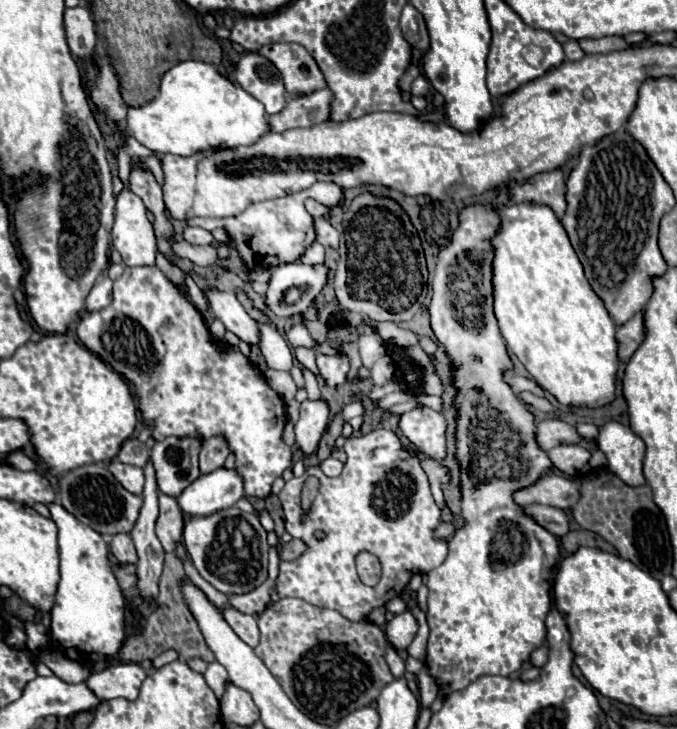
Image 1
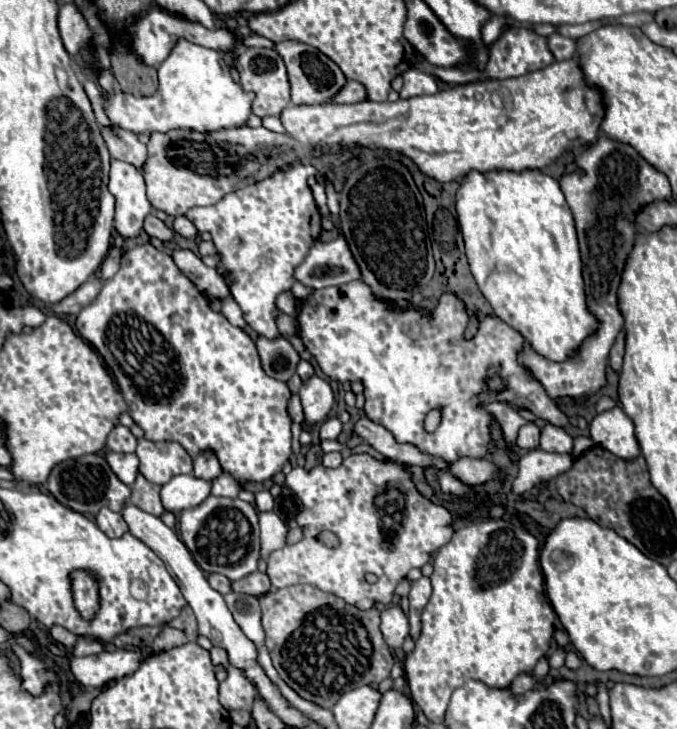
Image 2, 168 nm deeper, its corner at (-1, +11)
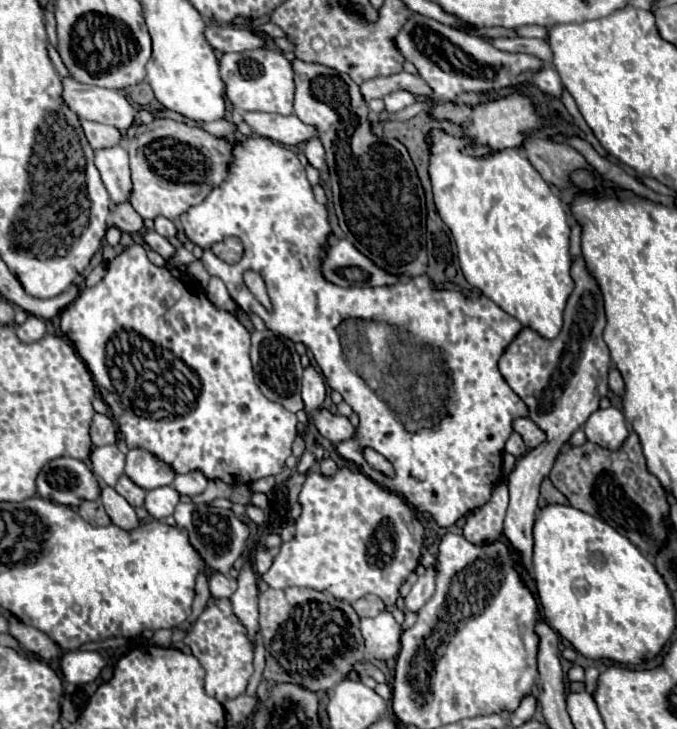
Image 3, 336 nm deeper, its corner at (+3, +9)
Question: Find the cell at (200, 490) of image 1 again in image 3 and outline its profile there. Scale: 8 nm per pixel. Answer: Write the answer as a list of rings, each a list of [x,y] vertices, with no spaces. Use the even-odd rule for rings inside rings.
[[[158,487],[146,493],[144,509],[150,513],[152,519],[166,519],[174,513],[174,507],[178,505],[178,491],[172,487]]]

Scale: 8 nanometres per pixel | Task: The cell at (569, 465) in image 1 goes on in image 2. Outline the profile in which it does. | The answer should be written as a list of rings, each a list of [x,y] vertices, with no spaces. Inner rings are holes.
[[[546,425],[542,429],[540,449],[548,453],[572,453],[572,447],[574,447],[574,437],[568,435],[562,427]]]

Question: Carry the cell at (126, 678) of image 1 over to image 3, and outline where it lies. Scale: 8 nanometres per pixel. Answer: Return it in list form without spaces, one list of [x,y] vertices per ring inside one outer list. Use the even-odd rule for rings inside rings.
[[[70,651],[60,659],[60,669],[68,683],[84,685],[94,681],[106,663],[96,651]]]

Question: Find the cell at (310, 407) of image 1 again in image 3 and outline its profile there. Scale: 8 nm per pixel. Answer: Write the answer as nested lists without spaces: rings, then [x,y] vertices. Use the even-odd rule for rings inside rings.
[[[308,365],[304,369],[304,377],[302,377],[302,399],[304,399],[306,413],[312,413],[314,409],[322,407],[324,397],[326,397],[324,379],[312,365]]]

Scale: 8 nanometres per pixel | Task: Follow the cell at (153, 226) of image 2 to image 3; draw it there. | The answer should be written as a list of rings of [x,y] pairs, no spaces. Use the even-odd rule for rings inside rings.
[[[110,203],[110,213],[112,213],[112,221],[120,231],[126,233],[138,233],[144,229],[142,217],[130,207],[130,203]]]

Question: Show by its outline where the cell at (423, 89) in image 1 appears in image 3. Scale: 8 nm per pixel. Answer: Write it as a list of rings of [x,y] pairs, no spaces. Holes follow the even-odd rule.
[[[396,91],[396,93],[390,93],[386,97],[382,97],[384,101],[384,109],[394,113],[394,111],[402,111],[404,107],[412,105],[414,103],[414,95],[408,93],[408,91]]]

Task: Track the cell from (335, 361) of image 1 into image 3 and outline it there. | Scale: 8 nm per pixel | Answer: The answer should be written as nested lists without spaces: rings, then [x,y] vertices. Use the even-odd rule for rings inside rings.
[[[248,137],[242,141],[234,141],[232,161],[228,165],[226,179],[218,187],[214,187],[214,191],[210,191],[210,195],[200,205],[194,205],[188,211],[184,211],[180,215],[180,225],[186,237],[194,245],[202,247],[202,263],[206,271],[224,281],[232,299],[246,313],[256,313],[270,331],[282,333],[294,343],[300,341],[314,353],[328,385],[336,389],[352,407],[352,411],[360,417],[358,429],[364,439],[358,445],[372,447],[378,453],[382,453],[394,465],[396,477],[388,479],[382,473],[372,471],[360,453],[342,455],[348,463],[354,463],[374,483],[402,495],[406,503],[414,507],[414,511],[432,515],[432,519],[440,527],[454,525],[458,519],[466,517],[468,513],[476,513],[482,505],[490,501],[492,489],[502,477],[502,449],[508,435],[512,433],[512,419],[528,417],[526,405],[508,387],[508,383],[498,371],[500,355],[522,329],[522,323],[518,323],[518,319],[502,311],[486,295],[482,295],[480,301],[480,297],[464,297],[460,291],[432,289],[428,285],[428,275],[416,275],[398,281],[396,285],[365,288],[338,287],[322,279],[320,251],[328,245],[328,237],[332,235],[328,209],[326,205],[320,205],[314,199],[304,165],[298,161],[296,153],[264,137]],[[230,235],[238,237],[244,245],[244,255],[234,265],[228,265],[214,253],[210,253],[210,247],[214,243]],[[246,269],[252,269],[262,275],[272,301],[272,311],[258,303],[254,295],[248,295],[248,289],[242,281],[242,273]],[[376,327],[382,327],[386,331],[386,337],[382,337],[382,343],[378,347],[372,347],[372,339],[368,339],[366,333],[380,331]]]

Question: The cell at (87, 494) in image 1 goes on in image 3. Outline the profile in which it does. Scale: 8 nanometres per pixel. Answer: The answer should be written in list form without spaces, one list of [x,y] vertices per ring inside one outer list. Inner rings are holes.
[[[58,457],[46,463],[36,479],[38,495],[68,507],[78,507],[82,501],[96,501],[100,485],[92,469],[78,459]]]

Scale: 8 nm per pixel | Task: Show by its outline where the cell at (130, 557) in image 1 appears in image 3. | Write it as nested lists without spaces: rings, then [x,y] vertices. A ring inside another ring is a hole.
[[[90,501],[90,503],[80,503],[78,505],[78,515],[88,521],[90,525],[110,525],[110,517],[106,515],[102,503]]]

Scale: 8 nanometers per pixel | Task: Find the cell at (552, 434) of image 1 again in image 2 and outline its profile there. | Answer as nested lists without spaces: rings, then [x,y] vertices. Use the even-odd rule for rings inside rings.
[[[526,423],[524,427],[520,427],[516,443],[522,449],[536,449],[538,441],[540,441],[540,433],[542,433],[542,429],[536,423]]]

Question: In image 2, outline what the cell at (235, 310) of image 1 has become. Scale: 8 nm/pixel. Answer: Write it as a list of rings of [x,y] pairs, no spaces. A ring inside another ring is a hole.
[[[178,249],[174,251],[174,263],[182,269],[182,273],[186,273],[186,277],[190,277],[190,281],[208,297],[216,297],[216,299],[228,299],[230,295],[226,291],[228,285],[224,283],[222,275],[216,269],[210,269],[202,263],[200,257],[196,257],[192,251],[184,251]]]

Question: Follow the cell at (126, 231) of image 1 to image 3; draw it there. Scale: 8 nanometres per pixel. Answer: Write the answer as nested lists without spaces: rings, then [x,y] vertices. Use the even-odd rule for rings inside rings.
[[[122,145],[102,147],[94,151],[94,163],[102,175],[102,181],[114,203],[122,203],[128,199],[132,181],[130,181],[130,165],[128,153]]]

